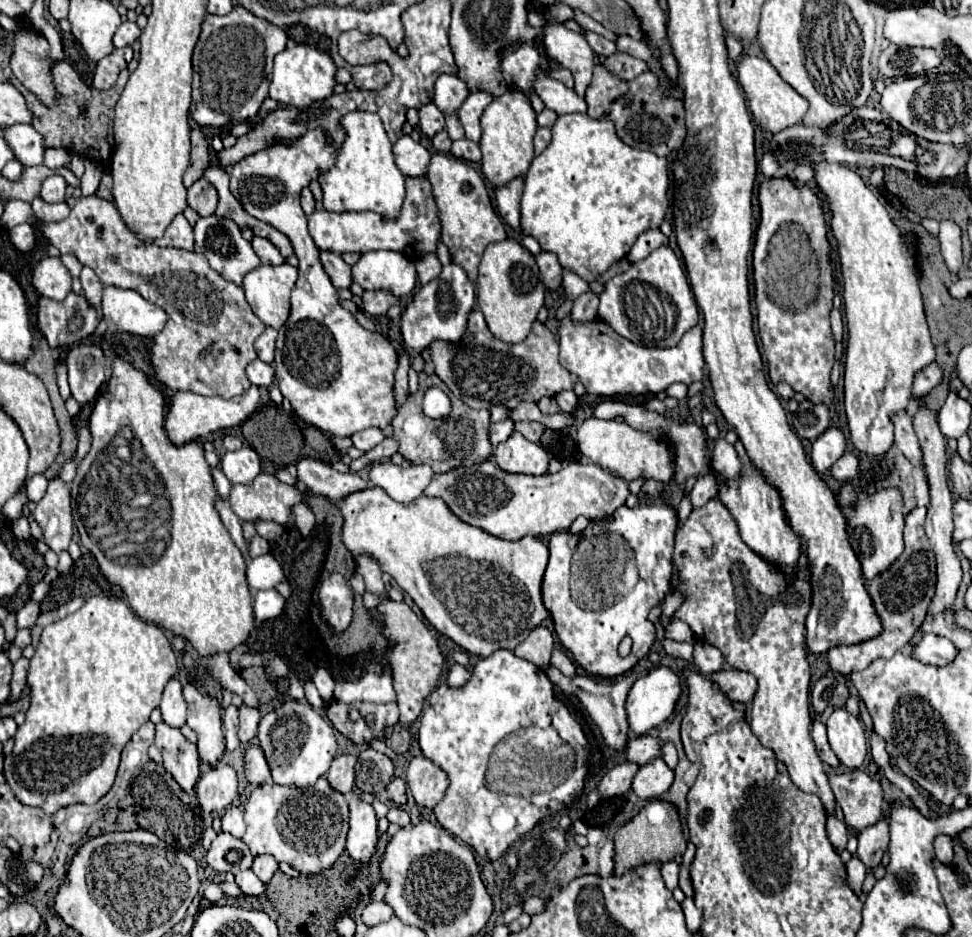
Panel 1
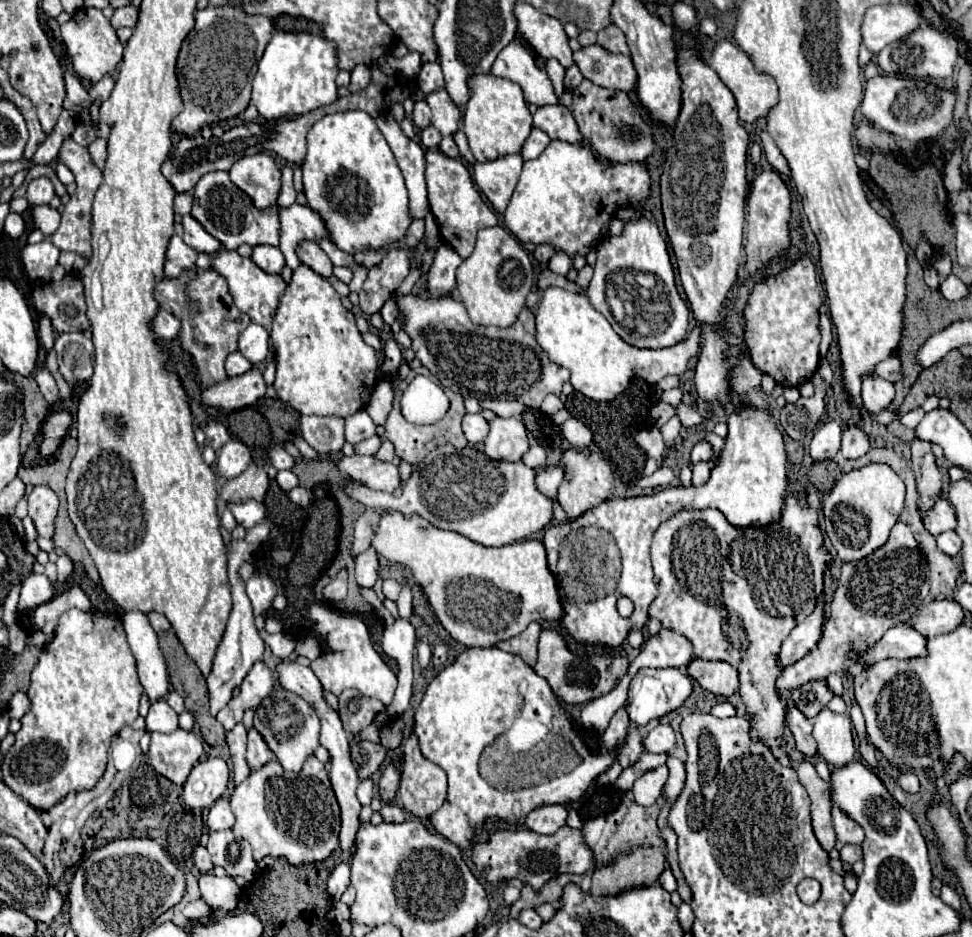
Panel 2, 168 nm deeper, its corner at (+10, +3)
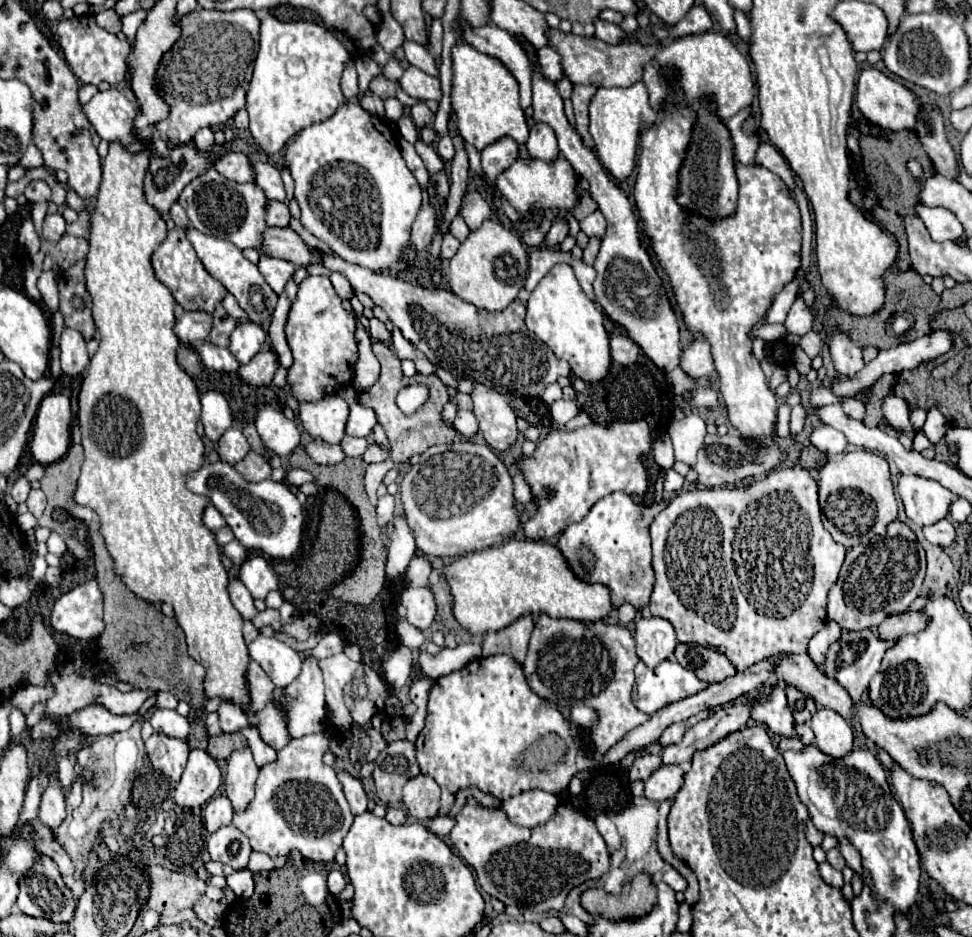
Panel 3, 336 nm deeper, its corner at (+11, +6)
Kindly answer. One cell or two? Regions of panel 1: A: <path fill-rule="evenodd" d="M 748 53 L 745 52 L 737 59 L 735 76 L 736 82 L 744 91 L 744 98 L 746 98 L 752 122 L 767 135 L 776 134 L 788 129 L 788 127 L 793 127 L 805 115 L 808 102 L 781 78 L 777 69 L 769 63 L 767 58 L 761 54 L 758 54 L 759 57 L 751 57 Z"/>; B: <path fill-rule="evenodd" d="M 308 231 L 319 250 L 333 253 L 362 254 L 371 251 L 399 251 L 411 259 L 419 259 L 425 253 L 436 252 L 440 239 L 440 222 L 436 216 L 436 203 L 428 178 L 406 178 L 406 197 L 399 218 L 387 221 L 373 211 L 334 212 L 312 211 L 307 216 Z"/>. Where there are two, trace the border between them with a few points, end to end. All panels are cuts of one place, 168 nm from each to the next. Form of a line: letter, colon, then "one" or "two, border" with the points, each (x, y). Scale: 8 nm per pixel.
A: one
B: one

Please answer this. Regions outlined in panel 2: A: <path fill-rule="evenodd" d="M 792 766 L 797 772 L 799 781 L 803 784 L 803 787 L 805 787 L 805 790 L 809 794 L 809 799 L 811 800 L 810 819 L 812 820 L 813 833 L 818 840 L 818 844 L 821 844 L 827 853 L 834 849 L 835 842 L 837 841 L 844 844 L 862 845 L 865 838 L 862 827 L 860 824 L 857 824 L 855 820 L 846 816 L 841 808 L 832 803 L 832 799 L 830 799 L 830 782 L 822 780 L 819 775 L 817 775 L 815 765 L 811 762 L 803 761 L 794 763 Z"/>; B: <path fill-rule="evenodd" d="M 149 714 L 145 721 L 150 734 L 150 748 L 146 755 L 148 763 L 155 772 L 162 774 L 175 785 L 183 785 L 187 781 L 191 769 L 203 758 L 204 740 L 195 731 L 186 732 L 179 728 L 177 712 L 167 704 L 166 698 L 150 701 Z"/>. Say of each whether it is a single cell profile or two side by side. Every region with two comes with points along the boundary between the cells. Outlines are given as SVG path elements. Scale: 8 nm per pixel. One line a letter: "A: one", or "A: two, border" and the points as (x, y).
A: two, border (833, 804), (831, 806), (831, 820), (835, 837), (838, 840)
B: two, border (178, 728), (170, 732), (148, 731)

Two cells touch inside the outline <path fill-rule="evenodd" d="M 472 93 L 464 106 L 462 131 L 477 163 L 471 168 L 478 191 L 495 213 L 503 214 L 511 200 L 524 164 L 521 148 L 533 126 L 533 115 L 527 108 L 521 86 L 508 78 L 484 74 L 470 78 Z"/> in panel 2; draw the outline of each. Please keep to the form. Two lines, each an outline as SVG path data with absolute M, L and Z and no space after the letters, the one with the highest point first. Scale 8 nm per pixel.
M490 73L471 77L470 88L472 93L469 102L464 106L461 128L477 163L520 154L534 127L533 115L527 108L528 103L524 100L521 86L508 78L498 78Z
M510 154L474 164L472 179L495 213L503 214L511 200L524 164L520 154Z

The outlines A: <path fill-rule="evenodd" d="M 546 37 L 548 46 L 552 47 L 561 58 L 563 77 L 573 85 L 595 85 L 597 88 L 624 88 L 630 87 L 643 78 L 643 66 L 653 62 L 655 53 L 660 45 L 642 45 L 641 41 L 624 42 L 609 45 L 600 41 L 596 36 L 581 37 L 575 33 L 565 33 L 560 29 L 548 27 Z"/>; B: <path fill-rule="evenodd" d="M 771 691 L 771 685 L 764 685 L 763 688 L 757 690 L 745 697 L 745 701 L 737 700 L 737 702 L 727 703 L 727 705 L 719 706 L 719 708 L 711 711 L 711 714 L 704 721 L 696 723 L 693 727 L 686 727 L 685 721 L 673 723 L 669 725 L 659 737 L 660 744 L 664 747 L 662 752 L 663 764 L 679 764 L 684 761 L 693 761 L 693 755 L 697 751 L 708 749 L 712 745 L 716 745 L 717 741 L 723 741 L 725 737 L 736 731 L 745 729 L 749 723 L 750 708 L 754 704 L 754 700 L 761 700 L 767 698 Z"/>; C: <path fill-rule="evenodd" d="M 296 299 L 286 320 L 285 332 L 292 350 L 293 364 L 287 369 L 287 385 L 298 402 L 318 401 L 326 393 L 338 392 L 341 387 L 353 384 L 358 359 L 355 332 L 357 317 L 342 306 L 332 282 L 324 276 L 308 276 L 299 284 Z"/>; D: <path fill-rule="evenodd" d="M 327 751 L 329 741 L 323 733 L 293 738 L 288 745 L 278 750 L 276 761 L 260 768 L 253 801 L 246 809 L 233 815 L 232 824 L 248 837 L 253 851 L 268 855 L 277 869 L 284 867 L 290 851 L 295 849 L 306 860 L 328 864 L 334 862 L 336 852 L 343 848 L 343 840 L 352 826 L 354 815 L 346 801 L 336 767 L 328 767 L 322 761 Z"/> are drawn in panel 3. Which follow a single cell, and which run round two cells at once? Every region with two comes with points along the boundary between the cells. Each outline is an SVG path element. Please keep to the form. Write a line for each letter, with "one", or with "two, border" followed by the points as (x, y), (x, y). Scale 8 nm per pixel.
A: one
B: two, border (688, 728), (678, 742), (668, 744), (664, 748)
C: one
D: one

